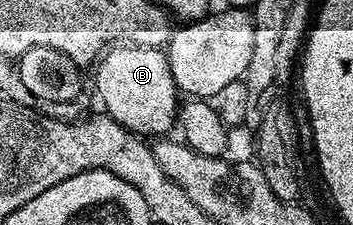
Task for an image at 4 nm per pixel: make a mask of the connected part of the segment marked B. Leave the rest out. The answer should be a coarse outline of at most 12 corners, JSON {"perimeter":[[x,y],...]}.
{"perimeter":[[118,43],[94,73],[103,110],[146,139],[175,128],[161,48]]}

